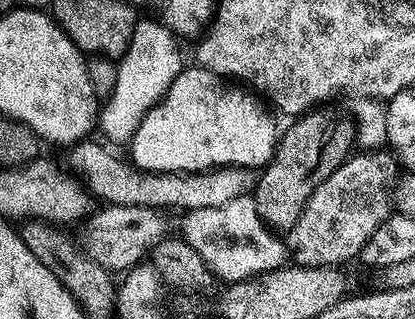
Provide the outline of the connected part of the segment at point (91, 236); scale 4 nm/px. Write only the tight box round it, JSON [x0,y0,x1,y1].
[84,204,175,272]

